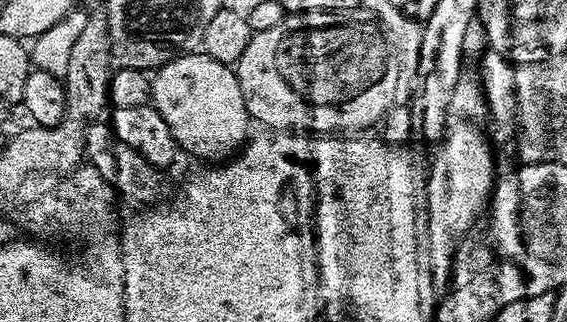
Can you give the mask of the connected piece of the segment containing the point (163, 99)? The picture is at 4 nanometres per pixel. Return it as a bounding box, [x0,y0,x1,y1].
[150,50,252,162]

